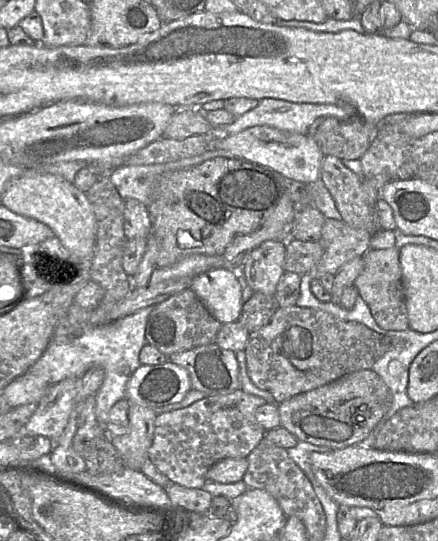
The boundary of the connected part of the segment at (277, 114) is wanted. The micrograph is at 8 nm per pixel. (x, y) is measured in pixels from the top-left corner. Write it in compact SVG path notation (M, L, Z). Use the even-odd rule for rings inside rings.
M264 98L259 100L255 108L238 117L235 117L235 120L224 127L220 133L222 134L221 136L229 136L247 128L261 125L266 125L295 133L306 133L309 126L318 117L330 116L339 119L346 119L353 114L354 111L344 111L343 108L333 104L294 103L275 98Z

